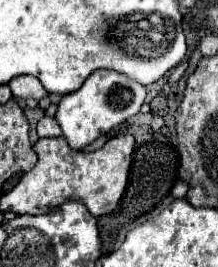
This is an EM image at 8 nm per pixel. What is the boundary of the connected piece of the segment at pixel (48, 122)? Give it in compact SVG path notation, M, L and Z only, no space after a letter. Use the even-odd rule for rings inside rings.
M43 116L37 124L37 134L39 134L39 138L45 138L45 136L55 136L57 138L57 136L61 136L61 128L57 126L55 118Z

